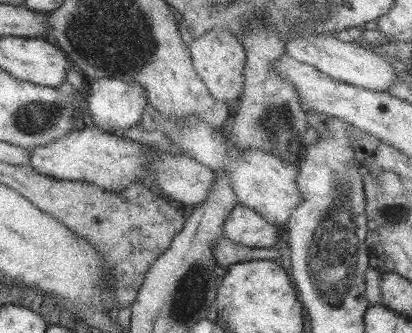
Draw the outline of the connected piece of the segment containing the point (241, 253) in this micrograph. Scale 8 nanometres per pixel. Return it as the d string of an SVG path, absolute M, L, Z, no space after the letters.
M224 236L218 237L214 243L214 256L220 267L227 268L238 262L249 260L280 260L281 254L275 247L270 248L252 248L238 244Z

